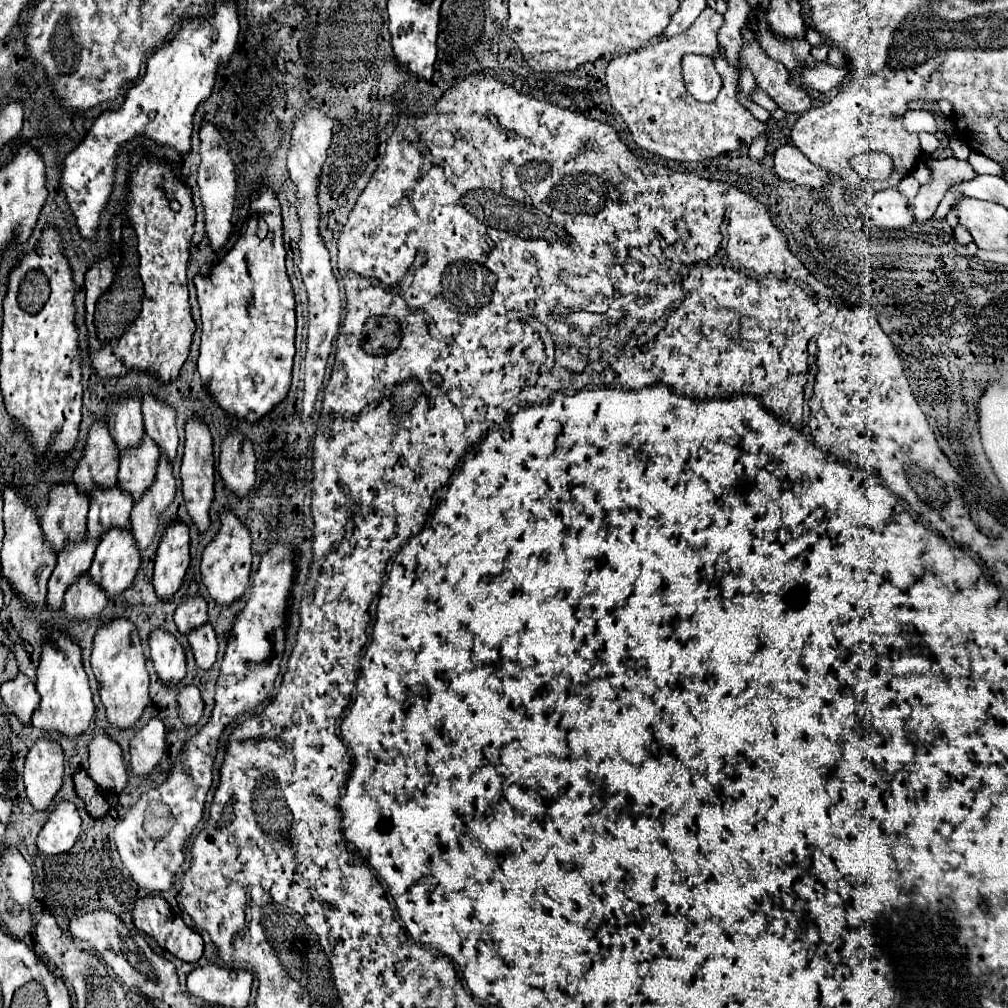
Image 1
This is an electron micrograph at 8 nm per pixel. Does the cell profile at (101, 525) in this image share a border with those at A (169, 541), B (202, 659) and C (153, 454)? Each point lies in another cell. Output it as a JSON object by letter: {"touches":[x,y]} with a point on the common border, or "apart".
{"A":"apart","B":"apart","C":{"touches":[125,492]}}

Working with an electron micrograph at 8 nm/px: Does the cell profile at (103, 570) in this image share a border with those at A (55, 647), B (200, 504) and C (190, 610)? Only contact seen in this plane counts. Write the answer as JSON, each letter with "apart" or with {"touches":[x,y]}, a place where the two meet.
{"A":"apart","B":"apart","C":"apart"}

